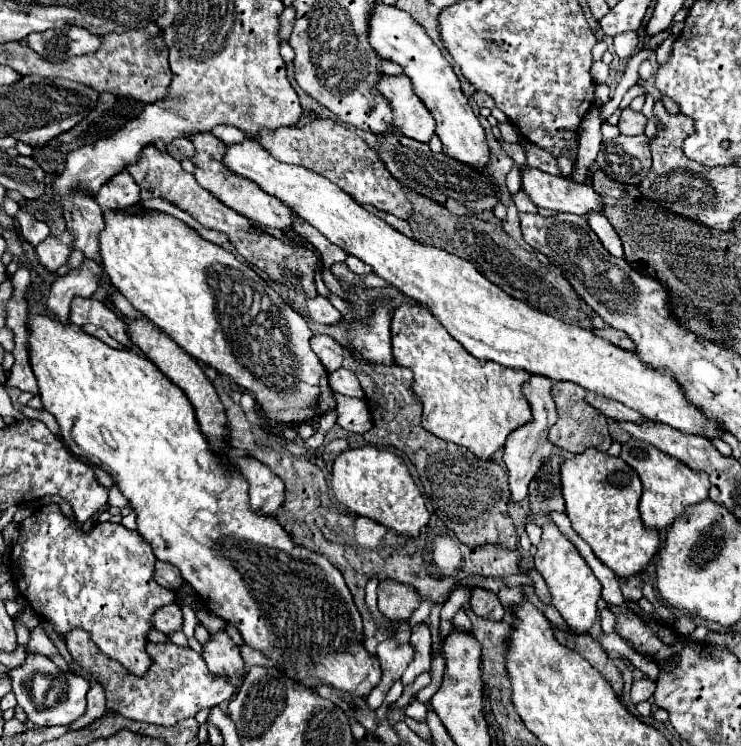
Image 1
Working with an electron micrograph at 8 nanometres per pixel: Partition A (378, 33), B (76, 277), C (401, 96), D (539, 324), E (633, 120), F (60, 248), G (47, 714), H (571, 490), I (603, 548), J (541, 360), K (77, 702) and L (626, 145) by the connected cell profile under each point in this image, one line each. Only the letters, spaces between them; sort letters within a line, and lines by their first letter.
A
B
C
D J
E
F
G K
H I
L

